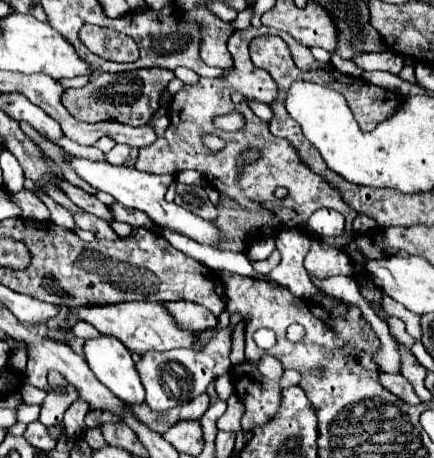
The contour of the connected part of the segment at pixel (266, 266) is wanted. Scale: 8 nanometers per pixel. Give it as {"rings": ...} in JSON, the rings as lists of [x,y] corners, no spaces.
{"rings":[[[275,249],[273,253],[266,260],[261,261],[259,265],[258,262],[252,263],[252,265],[257,272],[267,275],[280,263],[280,260],[280,253]]]}

